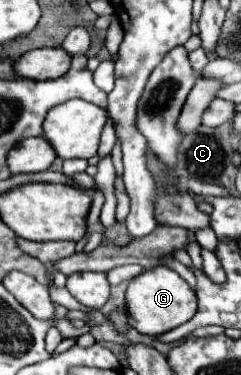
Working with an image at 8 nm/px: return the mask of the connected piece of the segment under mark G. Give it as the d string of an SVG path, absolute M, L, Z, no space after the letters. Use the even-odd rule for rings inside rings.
M155 267L151 271L143 271L135 279L129 281L127 293L125 293L125 303L127 303L127 319L129 327L137 329L143 335L161 335L167 333L185 321L189 321L195 315L197 309L197 297L189 289L189 285L175 273L173 269L167 267Z

